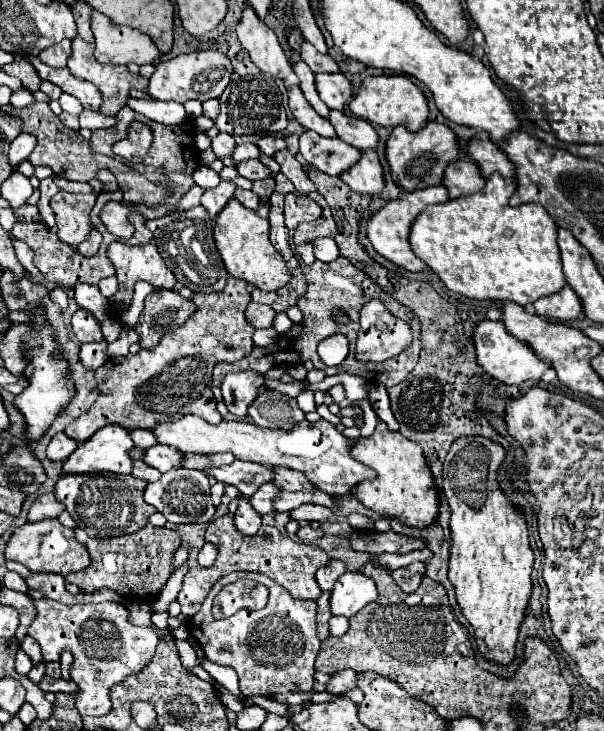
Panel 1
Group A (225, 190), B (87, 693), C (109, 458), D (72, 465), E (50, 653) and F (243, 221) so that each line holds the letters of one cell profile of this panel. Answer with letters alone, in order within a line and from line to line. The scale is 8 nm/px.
A
B E
C D
F

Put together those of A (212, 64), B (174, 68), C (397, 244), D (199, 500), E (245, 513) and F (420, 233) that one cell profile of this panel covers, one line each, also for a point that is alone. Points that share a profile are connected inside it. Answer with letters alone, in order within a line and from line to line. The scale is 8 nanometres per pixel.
A B
C
D
E
F

